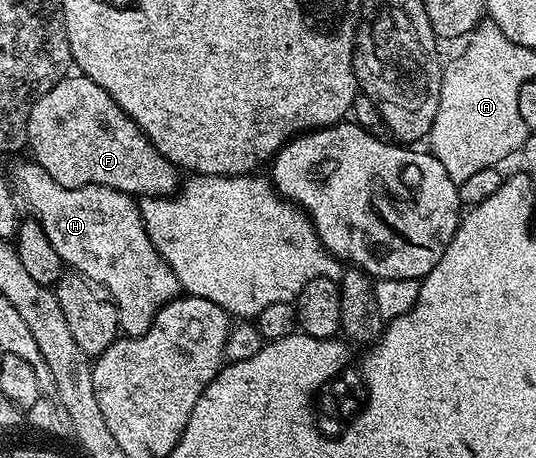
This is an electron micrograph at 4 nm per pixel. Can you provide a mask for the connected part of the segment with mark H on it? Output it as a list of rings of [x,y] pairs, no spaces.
[[[27,160],[17,168],[16,174],[24,181],[24,194],[28,197],[28,206],[36,221],[42,224],[42,232],[46,232],[46,240],[58,252],[65,267],[71,268],[89,282],[95,284],[120,313],[120,330],[127,337],[140,338],[152,326],[156,313],[167,302],[181,293],[178,276],[162,260],[162,256],[154,248],[150,236],[144,227],[137,199],[121,190],[111,190],[105,186],[83,186],[82,188],[66,188],[58,184],[34,160]]]

